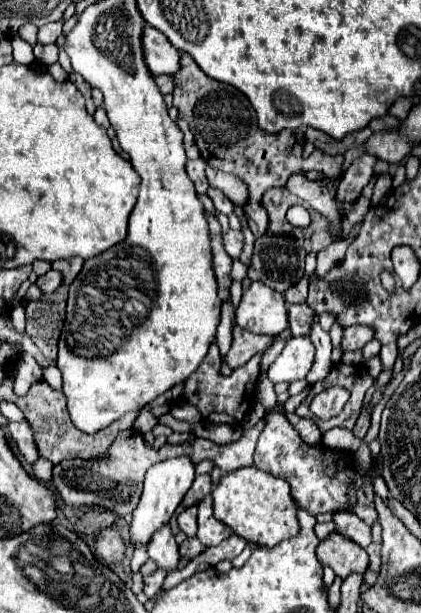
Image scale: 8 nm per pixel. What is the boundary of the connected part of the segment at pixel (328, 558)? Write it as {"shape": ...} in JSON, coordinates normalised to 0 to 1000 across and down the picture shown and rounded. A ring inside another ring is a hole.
{"shape":[[[786,866],[781,876],[753,889],[753,912],[767,922],[781,922],[796,931],[796,938],[815,945],[838,931],[862,935],[876,922],[872,899],[853,892],[843,883],[796,866]]]}

